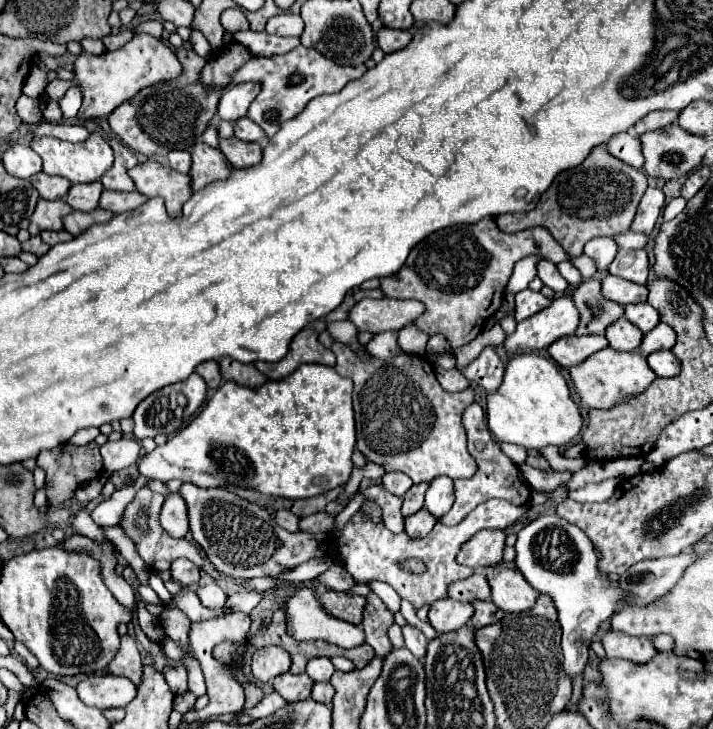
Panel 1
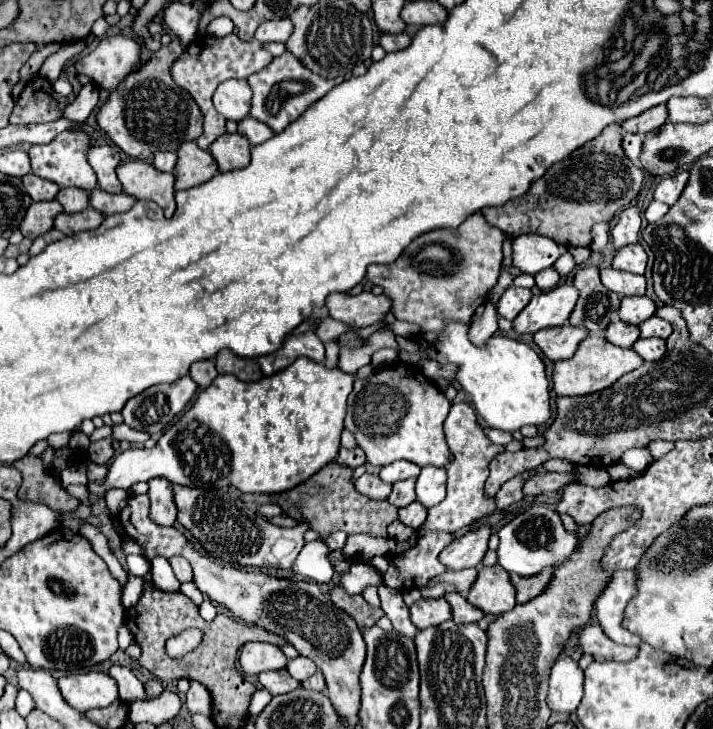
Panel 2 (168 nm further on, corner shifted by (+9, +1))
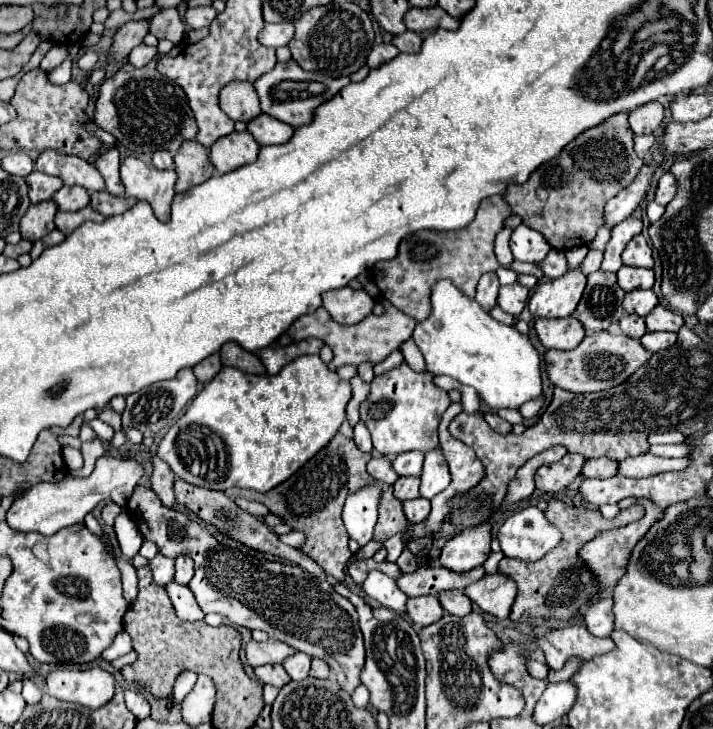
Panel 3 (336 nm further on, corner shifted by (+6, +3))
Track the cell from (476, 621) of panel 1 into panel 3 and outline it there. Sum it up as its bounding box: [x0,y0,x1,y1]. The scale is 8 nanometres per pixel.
[438,590,472,616]

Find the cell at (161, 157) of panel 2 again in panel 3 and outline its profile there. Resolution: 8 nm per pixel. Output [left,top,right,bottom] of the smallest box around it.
[152,150,172,170]

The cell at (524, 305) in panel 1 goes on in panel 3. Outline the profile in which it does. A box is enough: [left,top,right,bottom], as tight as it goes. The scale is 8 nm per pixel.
[498,284,528,316]

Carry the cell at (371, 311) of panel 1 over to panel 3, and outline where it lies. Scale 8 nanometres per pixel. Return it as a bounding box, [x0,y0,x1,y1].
[322,286,374,324]

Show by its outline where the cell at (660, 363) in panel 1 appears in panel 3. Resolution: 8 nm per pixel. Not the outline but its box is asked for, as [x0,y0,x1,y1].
[642,332,676,352]

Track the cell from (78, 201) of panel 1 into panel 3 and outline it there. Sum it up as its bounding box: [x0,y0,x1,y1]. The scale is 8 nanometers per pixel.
[52,186,90,212]

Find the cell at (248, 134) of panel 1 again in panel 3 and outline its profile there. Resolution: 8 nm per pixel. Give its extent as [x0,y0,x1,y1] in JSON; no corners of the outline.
[248,114,296,146]

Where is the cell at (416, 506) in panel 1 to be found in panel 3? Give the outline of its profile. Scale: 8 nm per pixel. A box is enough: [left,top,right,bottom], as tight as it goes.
[394,478,420,500]

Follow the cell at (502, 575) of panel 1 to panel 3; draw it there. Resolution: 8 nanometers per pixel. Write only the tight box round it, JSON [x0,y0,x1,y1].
[464,572,516,618]

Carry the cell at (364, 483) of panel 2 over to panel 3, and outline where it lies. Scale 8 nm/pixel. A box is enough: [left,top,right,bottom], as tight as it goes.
[368,456,398,484]

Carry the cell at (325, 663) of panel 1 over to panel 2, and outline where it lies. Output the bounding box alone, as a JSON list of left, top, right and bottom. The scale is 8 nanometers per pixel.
[287,656,317,682]

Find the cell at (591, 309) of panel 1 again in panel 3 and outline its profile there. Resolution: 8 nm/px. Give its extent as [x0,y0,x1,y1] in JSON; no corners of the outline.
[574,270,626,332]

